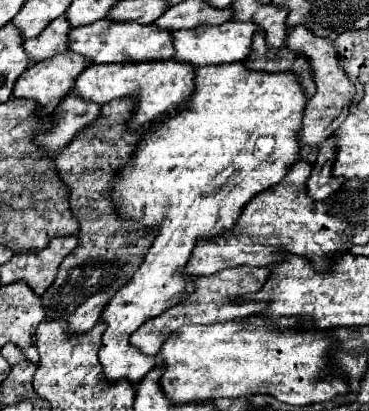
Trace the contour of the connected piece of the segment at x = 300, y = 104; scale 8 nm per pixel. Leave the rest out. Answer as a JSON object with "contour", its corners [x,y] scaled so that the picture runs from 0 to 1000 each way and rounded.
{"contour":[[[664,153],[545,163],[528,182],[528,226],[501,251],[501,265],[480,280],[442,285],[425,309],[409,309],[393,324],[366,363],[366,382],[312,431],[306,489],[328,533],[371,538],[398,552],[436,547],[436,562],[415,586],[393,635],[366,659],[360,679],[328,698],[279,752],[274,771],[290,786],[290,805],[279,810],[268,878],[279,888],[279,908],[301,927],[350,922],[355,932],[377,932],[382,917],[393,917],[425,888],[425,869],[366,849],[350,835],[350,815],[371,805],[393,781],[491,737],[528,703],[523,674],[496,655],[534,586],[545,577],[572,582],[626,562],[653,523],[653,509],[696,470],[751,450],[783,406],[810,392],[816,348],[805,343],[805,319],[816,319],[827,255],[832,236],[794,178],[707,178],[669,168]]]}

